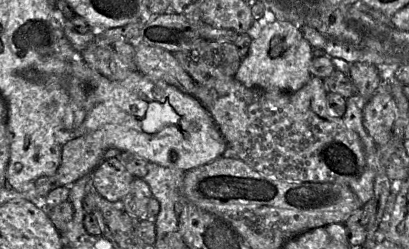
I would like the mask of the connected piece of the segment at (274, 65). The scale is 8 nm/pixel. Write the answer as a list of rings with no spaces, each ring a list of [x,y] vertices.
[[[275,20],[274,22],[271,22],[270,24],[264,26],[261,29],[258,30],[254,29],[254,35],[252,35],[252,43],[250,46],[250,50],[248,54],[242,59],[241,64],[234,78],[248,88],[258,88],[265,91],[295,92],[299,90],[301,87],[303,87],[307,83],[307,81],[311,78],[310,66],[313,59],[313,55],[312,55],[312,46],[303,37],[303,34],[299,29],[300,26],[301,25],[299,24],[294,24],[288,21]]]

